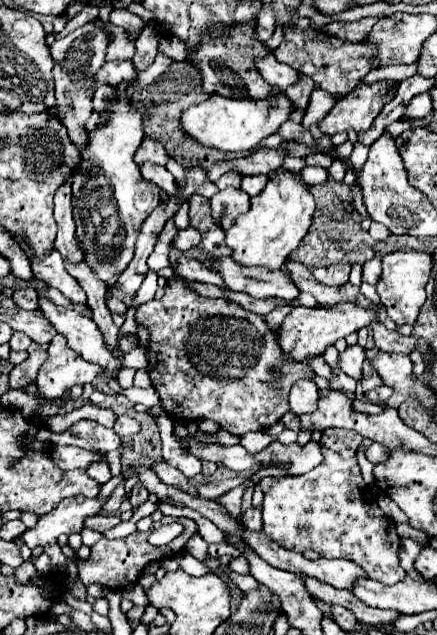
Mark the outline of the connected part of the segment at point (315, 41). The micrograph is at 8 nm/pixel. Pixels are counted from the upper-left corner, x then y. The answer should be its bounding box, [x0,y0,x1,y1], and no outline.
[274,27,378,97]

